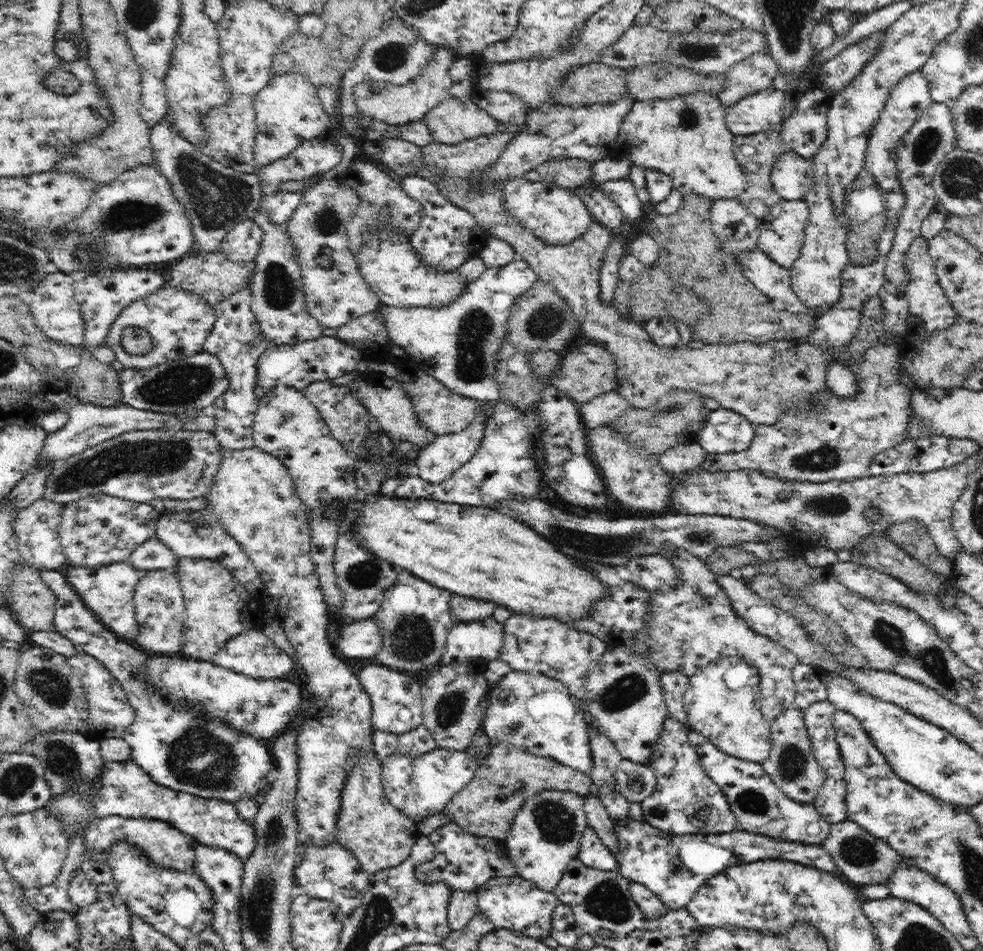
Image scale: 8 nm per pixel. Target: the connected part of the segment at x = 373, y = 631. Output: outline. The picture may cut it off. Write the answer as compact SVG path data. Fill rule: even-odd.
M374 617L344 623L334 645L336 651L348 659L374 658L382 646L380 627Z

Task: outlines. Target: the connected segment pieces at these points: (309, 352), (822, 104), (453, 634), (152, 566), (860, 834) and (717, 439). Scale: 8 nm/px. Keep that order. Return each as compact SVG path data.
M322 335L318 340L308 340L300 344L270 344L257 363L256 394L258 396L259 391L272 390L280 385L303 392L306 386L314 382L331 381L353 372L360 360L362 359L358 350L353 349L350 343L340 341L334 336Z
M822 88L806 89L798 95L796 110L778 127L784 150L814 158L827 136L830 97Z
M493 616L477 621L455 621L447 637L442 665L474 659L491 661L498 658L504 646L503 625Z
M154 535L140 546L136 546L130 555L129 562L141 573L145 573L150 570L176 568L178 558Z
M848 818L831 825L830 833L822 846L834 859L842 877L856 887L865 884L886 884L903 861L900 854L884 840L869 834L857 822Z
M718 408L703 423L698 442L708 453L742 452L754 440L754 425L734 410Z

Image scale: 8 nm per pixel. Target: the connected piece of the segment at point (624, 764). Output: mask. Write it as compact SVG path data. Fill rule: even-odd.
M622 759L614 774L616 790L628 799L628 802L641 803L656 790L657 778L649 765Z

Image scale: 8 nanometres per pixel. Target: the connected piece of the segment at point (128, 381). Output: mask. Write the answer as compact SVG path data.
M205 351L164 362L148 370L124 367L119 371L119 376L122 404L166 415L184 416L192 412L210 411L213 402L222 397L230 386L220 359Z

